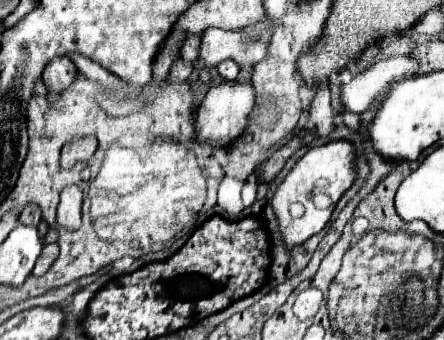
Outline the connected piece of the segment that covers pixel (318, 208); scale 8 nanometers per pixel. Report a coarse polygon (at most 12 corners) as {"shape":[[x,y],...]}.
{"shape":[[348,141],[312,147],[272,197],[282,241],[302,245],[352,185]]}

